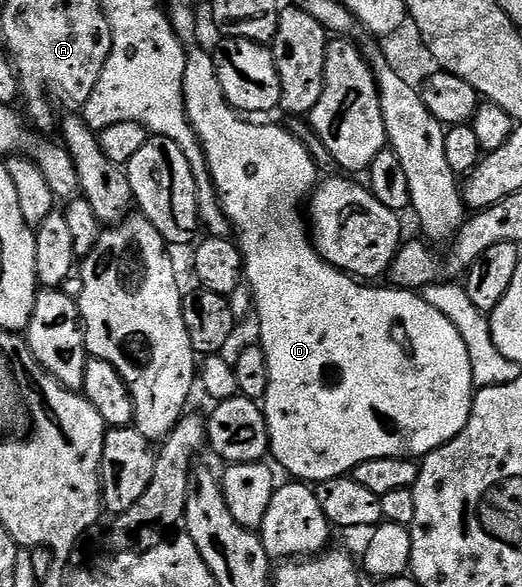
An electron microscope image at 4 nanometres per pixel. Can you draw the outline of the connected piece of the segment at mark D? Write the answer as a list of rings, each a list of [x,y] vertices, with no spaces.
[[[192,46],[189,50],[187,50],[186,68],[184,69],[184,85],[182,88],[184,89],[184,97],[186,98],[186,115],[190,118],[190,124],[193,125],[194,132],[198,134],[198,142],[202,144],[202,152],[206,154],[206,164],[212,173],[212,181],[216,185],[218,200],[224,209],[224,213],[230,219],[233,234],[236,236],[236,242],[242,252],[245,282],[248,284],[248,287],[250,283],[250,291],[254,294],[254,307],[252,307],[252,309],[257,315],[258,324],[260,325],[260,337],[258,338],[258,343],[264,349],[264,357],[268,357],[268,393],[266,394],[266,398],[264,400],[264,410],[266,413],[268,433],[270,434],[269,454],[272,456],[272,459],[274,455],[275,460],[273,459],[273,462],[277,464],[279,468],[282,466],[283,469],[290,474],[287,476],[293,477],[295,480],[301,481],[307,485],[317,485],[319,483],[323,483],[324,481],[328,481],[329,479],[340,477],[341,475],[350,475],[356,465],[360,465],[364,461],[372,461],[376,457],[396,457],[397,459],[413,459],[418,461],[423,457],[432,454],[437,447],[443,447],[448,441],[455,439],[455,437],[464,429],[464,425],[468,421],[470,410],[474,404],[474,396],[476,394],[476,388],[474,382],[472,381],[472,365],[468,361],[468,353],[466,352],[464,341],[460,337],[460,333],[456,333],[456,325],[452,325],[452,321],[448,321],[448,317],[444,317],[444,313],[440,313],[440,309],[432,309],[432,305],[428,305],[428,301],[424,301],[421,294],[415,293],[410,289],[391,289],[389,286],[386,286],[387,288],[378,287],[382,285],[367,285],[365,282],[356,281],[354,276],[346,274],[345,271],[338,270],[337,267],[334,267],[330,262],[324,259],[320,252],[314,250],[311,236],[308,234],[308,219],[304,214],[304,204],[311,198],[311,196],[313,196],[316,188],[319,186],[319,164],[315,163],[308,149],[300,140],[297,139],[297,137],[293,135],[290,129],[287,129],[285,126],[284,128],[273,127],[270,123],[258,123],[262,121],[251,121],[249,118],[243,117],[239,114],[239,112],[235,111],[234,108],[231,107],[230,102],[224,97],[224,89],[218,80],[218,70],[214,64],[214,56],[209,50],[206,52],[202,47],[193,48]]]

